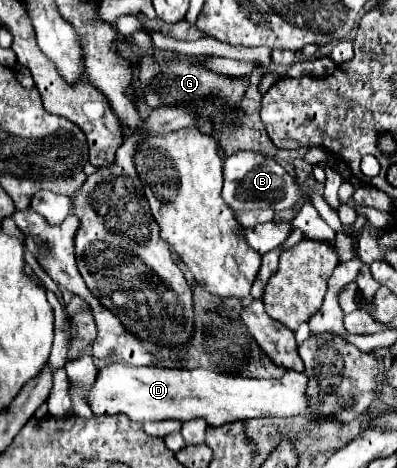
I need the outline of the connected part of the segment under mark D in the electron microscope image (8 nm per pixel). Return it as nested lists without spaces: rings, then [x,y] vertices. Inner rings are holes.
[[[106,364],[98,370],[94,386],[84,396],[86,404],[96,416],[104,414],[126,414],[136,422],[156,422],[156,420],[180,420],[188,422],[194,418],[204,418],[210,426],[222,426],[236,420],[250,420],[260,416],[290,418],[300,414],[310,414],[312,406],[306,394],[308,376],[288,370],[278,380],[260,380],[218,374],[214,370],[186,370],[186,368],[160,368],[160,366],[124,366]]]

